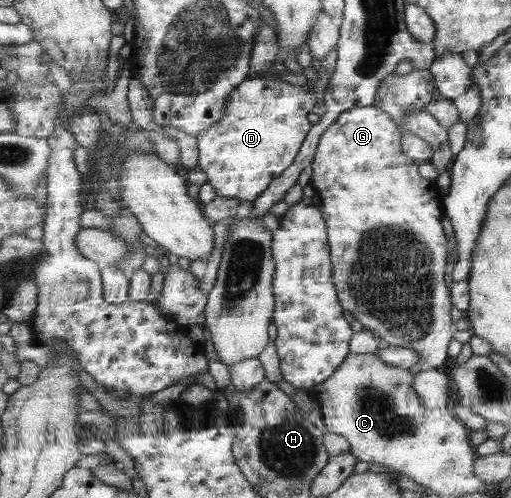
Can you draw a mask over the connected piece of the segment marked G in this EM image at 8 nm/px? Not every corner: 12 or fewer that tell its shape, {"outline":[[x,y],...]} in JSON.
{"outline":[[380,107],[312,163],[342,307],[448,363],[444,196]]}

